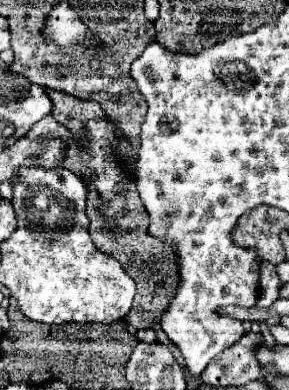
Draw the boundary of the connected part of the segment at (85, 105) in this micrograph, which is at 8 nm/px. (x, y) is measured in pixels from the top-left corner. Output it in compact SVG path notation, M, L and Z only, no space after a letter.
M46 88L46 94L50 96L54 108L52 114L56 120L60 120L64 126L68 126L74 134L82 132L80 120L92 120L92 118L102 118L104 110L98 106L98 102L90 100L78 100L74 96L68 96L66 92L50 90Z

